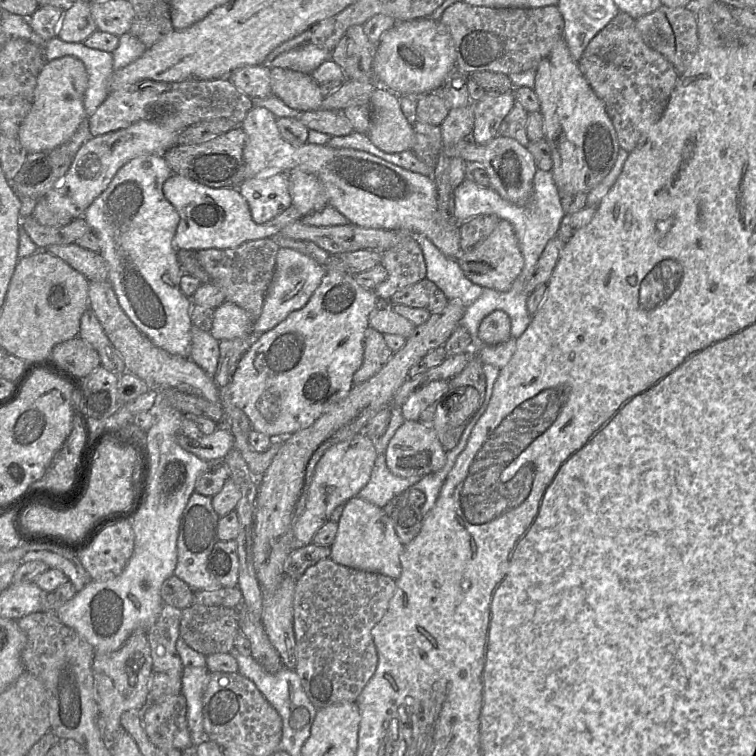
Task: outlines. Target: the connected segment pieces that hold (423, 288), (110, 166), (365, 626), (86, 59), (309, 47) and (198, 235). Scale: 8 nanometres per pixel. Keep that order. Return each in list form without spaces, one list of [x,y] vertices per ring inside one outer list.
[[[424,278],[394,293],[389,303],[426,309],[433,313],[443,309],[448,301],[446,295],[435,283]]]
[[[140,120],[127,128],[97,137],[89,137],[75,155],[64,178],[44,199],[49,208],[72,219],[83,217],[85,210],[111,183],[117,171],[134,158],[163,154],[177,145],[181,131],[166,128],[162,124]]]
[[[330,557],[325,558],[306,569],[304,574],[296,581],[293,598],[293,626],[296,641],[296,668],[300,677],[302,687],[318,710],[337,703],[356,702],[365,685],[373,676],[378,663],[378,655],[371,635],[372,628],[382,619],[389,602],[396,590],[396,580],[393,578],[374,572],[366,572],[354,568],[349,568],[335,563]]]
[[[57,36],[44,43],[44,51],[47,62],[63,56],[73,56],[84,63],[88,74],[84,108],[89,118],[110,93],[110,80],[114,72],[113,54],[89,48],[84,42],[65,42]]]
[[[307,42],[297,48],[276,57],[270,68],[290,69],[311,75],[323,62],[331,59],[331,51],[327,51]]]
[[[172,174],[164,182],[162,191],[179,215],[179,223],[173,239],[173,246],[177,250],[231,249],[248,241],[272,239],[285,226],[303,218],[291,205],[270,221],[257,224],[251,217],[247,201],[236,187],[212,188],[177,174]]]

